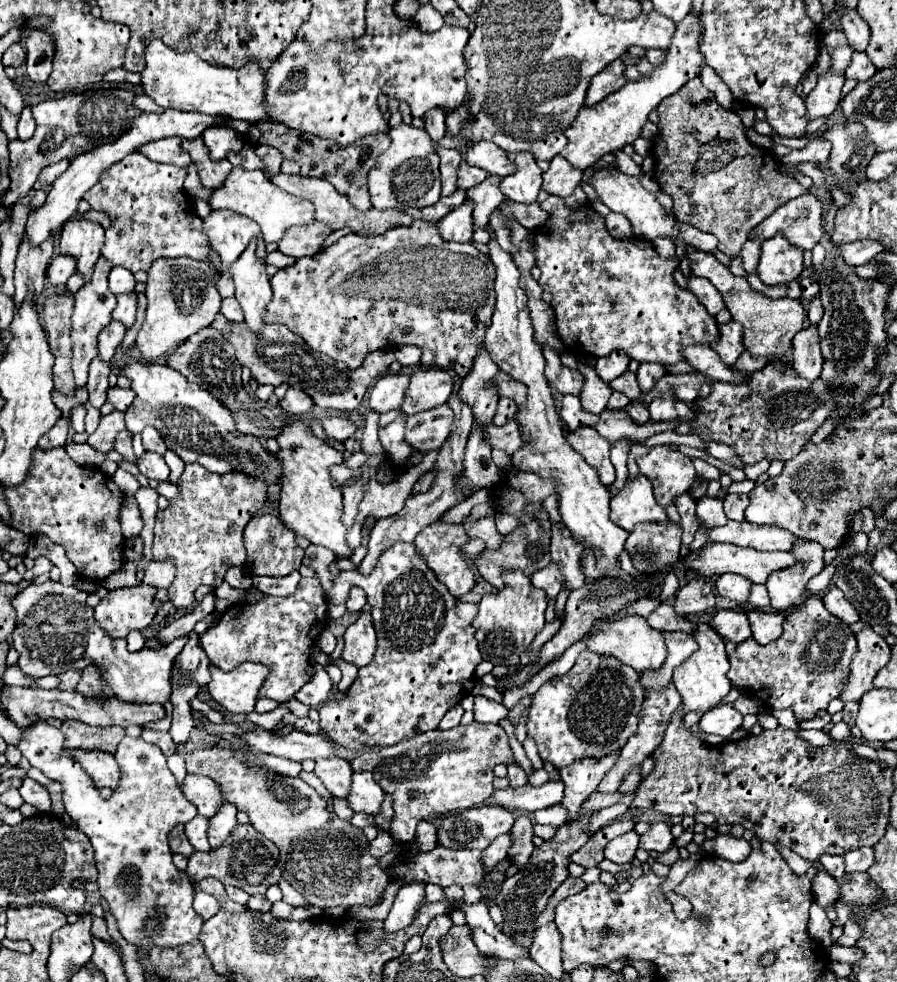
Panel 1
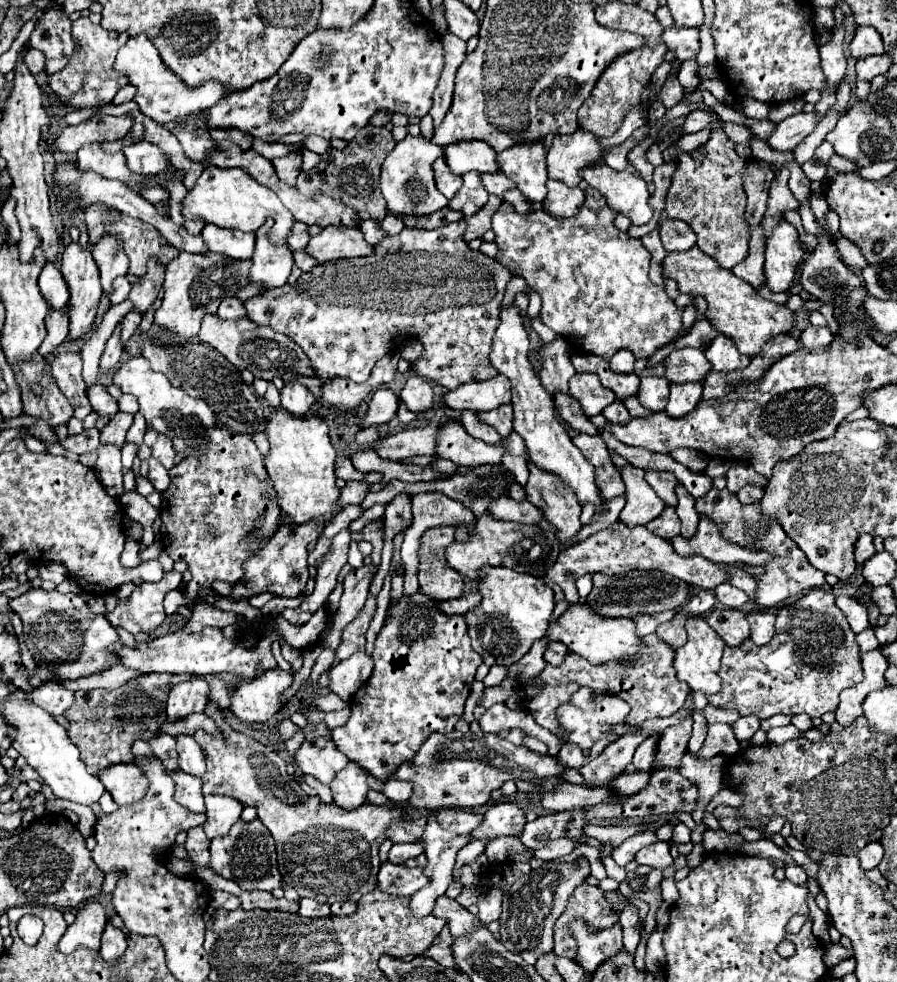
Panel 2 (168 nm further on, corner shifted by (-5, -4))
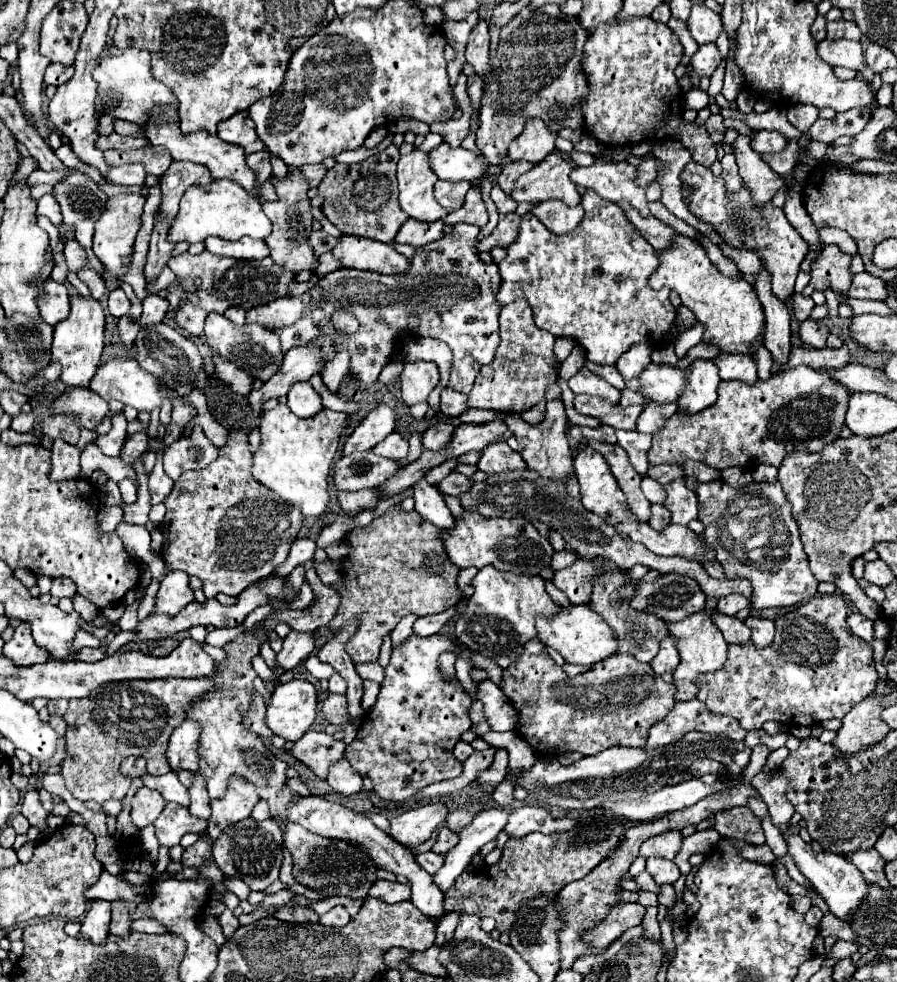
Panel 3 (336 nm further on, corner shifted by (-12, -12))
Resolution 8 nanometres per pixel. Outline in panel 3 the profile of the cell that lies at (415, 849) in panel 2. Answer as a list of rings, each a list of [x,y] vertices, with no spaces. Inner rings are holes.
[[[426,851],[426,853],[416,855],[416,861],[418,861],[418,865],[420,865],[424,871],[428,871],[430,875],[434,875],[436,869],[440,869],[440,865],[444,863],[444,855],[438,855],[438,853],[434,853],[434,851]]]

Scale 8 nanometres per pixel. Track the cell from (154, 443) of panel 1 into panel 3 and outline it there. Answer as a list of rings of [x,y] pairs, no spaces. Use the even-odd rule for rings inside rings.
[[[196,427],[190,437],[180,437],[164,451],[164,471],[170,479],[178,479],[188,469],[204,469],[218,457],[218,449],[204,435],[202,427]]]

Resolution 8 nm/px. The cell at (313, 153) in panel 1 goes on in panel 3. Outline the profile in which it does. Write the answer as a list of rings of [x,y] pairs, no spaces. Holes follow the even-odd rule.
[[[390,145],[380,155],[370,157],[362,163],[334,165],[318,187],[318,193],[326,197],[322,211],[330,219],[330,223],[336,225],[344,235],[356,235],[392,243],[398,229],[408,219],[408,215],[398,205],[398,185],[396,185],[398,159],[400,159],[398,147]]]

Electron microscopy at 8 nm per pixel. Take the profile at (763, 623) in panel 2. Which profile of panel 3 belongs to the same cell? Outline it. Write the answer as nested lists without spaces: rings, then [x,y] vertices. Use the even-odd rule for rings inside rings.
[[[748,617],[744,623],[750,627],[750,631],[752,631],[752,643],[758,649],[766,647],[774,639],[774,621],[760,619],[760,617]]]

